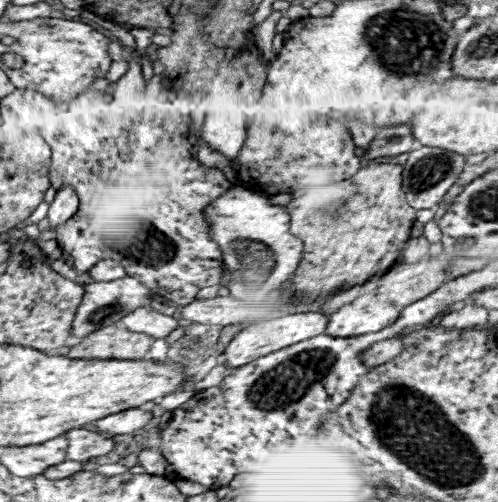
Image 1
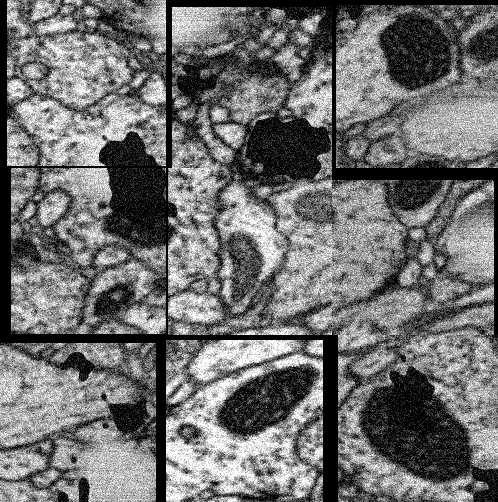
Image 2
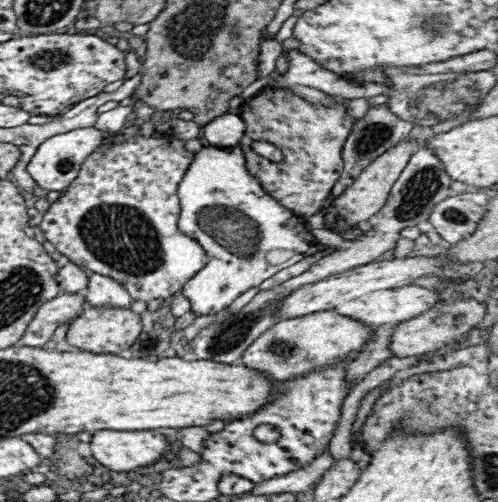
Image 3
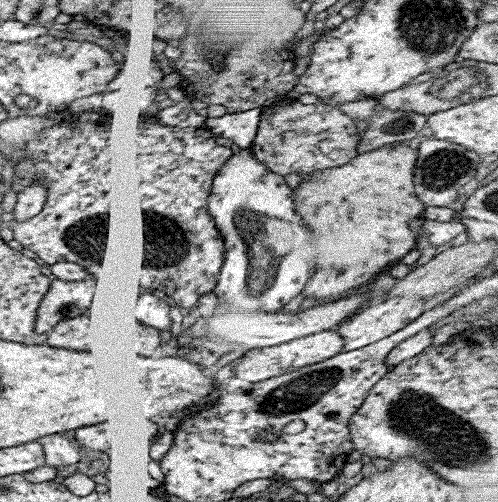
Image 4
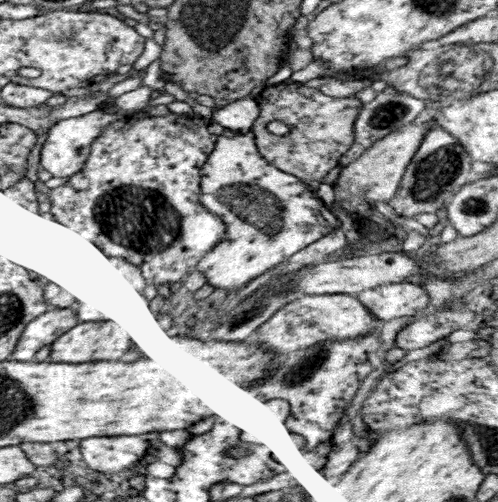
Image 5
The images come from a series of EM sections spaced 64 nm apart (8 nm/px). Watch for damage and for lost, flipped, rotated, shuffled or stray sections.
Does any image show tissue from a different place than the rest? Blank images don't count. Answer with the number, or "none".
none

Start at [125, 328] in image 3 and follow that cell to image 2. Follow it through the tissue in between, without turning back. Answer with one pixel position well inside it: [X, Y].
[92, 349]

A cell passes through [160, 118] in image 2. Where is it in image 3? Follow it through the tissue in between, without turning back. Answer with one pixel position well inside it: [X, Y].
[121, 214]

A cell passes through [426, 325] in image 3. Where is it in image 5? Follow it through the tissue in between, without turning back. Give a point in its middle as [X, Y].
[420, 333]

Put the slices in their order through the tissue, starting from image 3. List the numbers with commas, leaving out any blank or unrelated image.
3, 5, 4, 1, 2

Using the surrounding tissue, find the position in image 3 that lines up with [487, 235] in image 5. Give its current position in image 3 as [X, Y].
[475, 239]

